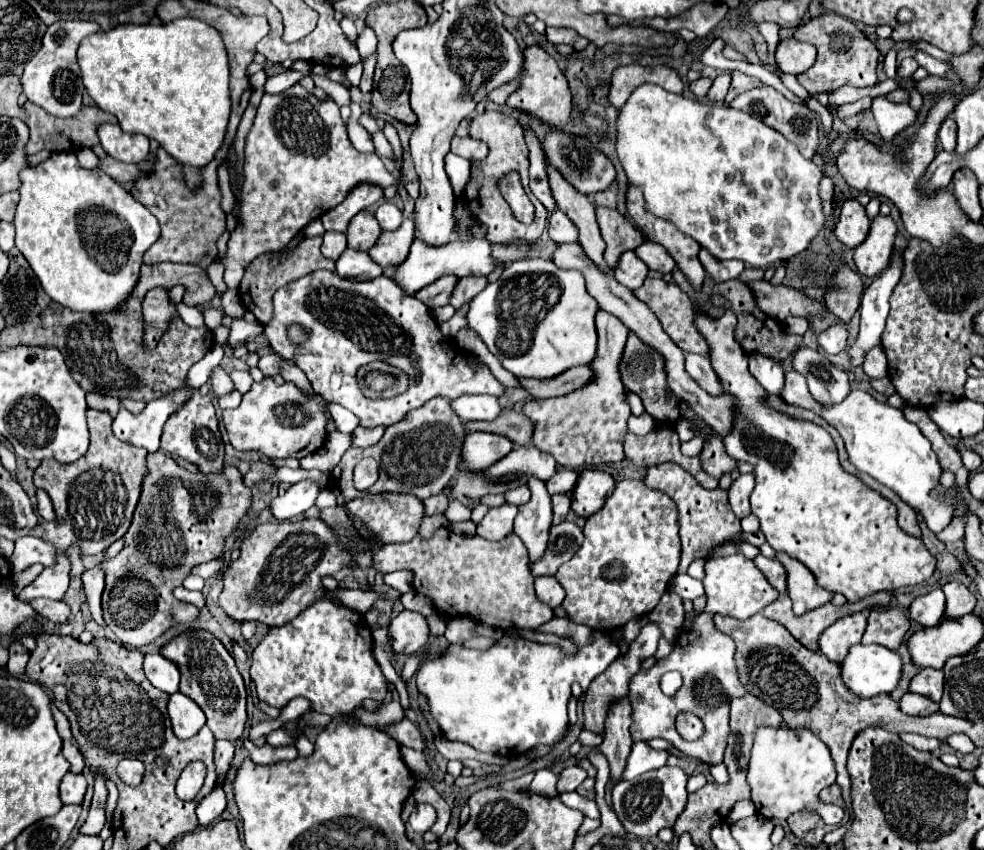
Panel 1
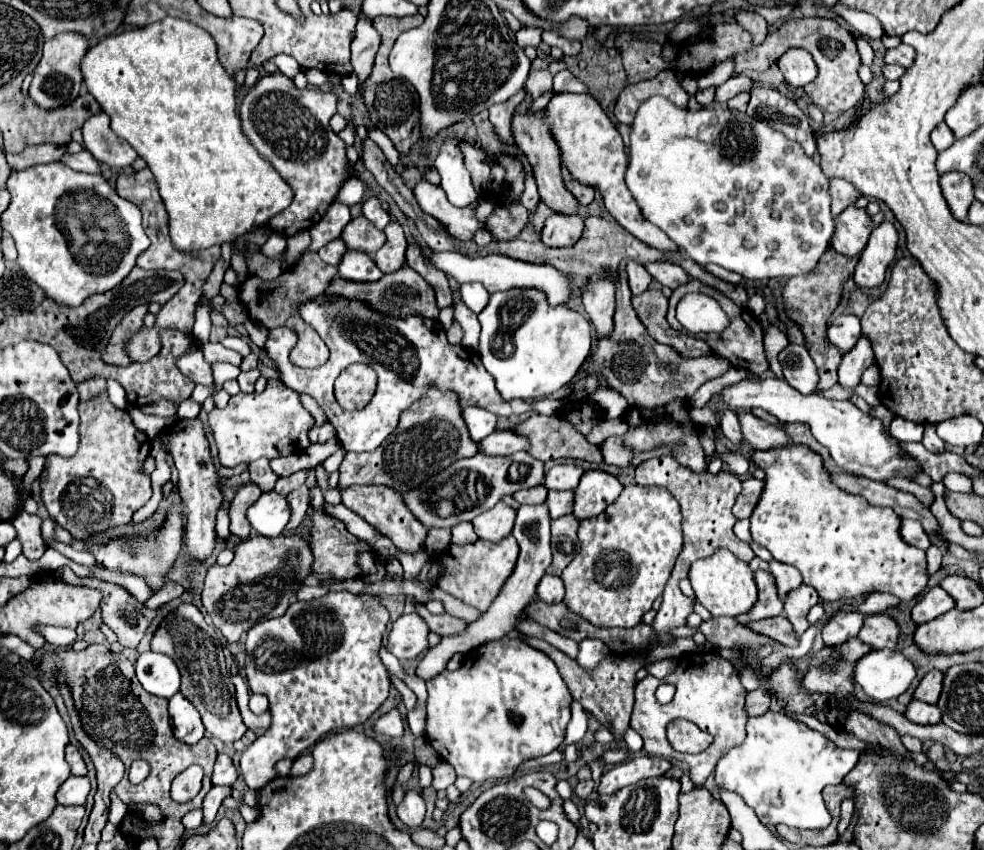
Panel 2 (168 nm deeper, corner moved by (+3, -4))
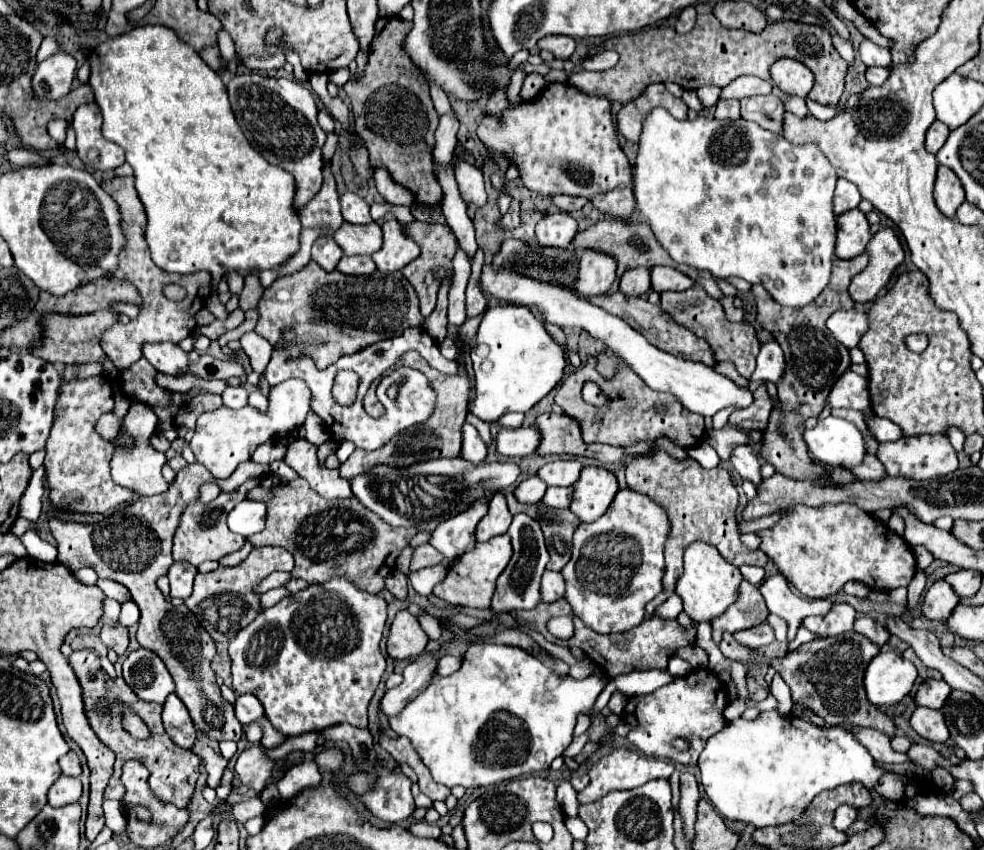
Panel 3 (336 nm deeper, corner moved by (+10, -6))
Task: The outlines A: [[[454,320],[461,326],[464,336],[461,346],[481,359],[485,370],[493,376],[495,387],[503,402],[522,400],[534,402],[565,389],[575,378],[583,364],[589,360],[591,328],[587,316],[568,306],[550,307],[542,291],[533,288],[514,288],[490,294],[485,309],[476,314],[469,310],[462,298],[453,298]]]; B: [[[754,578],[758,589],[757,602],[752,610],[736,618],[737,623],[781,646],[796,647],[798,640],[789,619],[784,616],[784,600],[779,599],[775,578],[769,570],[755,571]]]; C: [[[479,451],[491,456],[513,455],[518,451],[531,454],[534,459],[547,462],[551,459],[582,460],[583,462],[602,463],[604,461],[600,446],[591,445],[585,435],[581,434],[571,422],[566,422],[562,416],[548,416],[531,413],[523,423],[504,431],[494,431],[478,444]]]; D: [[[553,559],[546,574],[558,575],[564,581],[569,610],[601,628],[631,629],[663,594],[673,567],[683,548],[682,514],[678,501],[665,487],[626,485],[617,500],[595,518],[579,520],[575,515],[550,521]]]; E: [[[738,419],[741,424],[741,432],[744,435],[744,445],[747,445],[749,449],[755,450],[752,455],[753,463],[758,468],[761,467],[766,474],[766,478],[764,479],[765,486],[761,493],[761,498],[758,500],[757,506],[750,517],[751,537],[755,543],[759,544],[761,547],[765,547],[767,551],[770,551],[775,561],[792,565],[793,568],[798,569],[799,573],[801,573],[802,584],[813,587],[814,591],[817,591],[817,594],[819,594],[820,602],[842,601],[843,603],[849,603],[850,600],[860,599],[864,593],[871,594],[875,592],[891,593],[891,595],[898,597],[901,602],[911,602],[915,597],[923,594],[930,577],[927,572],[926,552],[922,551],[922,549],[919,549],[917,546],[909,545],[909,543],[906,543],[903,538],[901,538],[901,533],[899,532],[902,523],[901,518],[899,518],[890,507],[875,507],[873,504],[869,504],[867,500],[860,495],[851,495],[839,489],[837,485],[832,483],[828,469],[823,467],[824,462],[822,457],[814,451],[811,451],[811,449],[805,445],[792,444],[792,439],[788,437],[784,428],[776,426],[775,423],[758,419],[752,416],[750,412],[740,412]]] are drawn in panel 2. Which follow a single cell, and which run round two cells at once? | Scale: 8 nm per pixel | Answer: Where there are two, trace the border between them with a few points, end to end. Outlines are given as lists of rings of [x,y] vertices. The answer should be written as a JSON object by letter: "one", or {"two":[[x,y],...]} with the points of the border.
{"A":{"two":[[478,314],[477,318],[480,328],[476,351]]},"B":{"two":[[783,614],[751,620],[748,625]]},"C":{"two":[[513,427],[528,440],[528,451]]},"D":{"two":[[580,520],[577,527],[578,551],[564,567],[560,575]]},"E":{"two":[[791,444],[782,447],[775,446],[764,451],[755,451]]}}

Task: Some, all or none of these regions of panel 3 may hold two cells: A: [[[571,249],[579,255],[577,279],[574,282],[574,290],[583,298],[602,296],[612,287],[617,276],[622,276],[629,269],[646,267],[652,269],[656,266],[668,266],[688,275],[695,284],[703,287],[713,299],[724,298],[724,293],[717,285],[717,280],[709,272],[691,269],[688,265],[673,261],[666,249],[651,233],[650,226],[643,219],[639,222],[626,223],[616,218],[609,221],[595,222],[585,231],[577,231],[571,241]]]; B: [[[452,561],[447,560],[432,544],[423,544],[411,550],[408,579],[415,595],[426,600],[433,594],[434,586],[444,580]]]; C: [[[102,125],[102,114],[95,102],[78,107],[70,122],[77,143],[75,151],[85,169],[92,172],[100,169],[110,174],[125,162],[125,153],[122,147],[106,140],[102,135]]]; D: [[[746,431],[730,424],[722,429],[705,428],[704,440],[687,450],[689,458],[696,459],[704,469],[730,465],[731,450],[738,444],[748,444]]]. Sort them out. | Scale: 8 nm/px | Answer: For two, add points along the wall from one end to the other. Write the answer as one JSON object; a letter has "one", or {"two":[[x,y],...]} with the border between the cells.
{"A":{"two":[[579,255],[587,249],[608,254],[615,261],[615,273],[617,275]]},"B":{"two":[[448,568],[439,563],[408,572]]},"C":"one","D":{"two":[[703,440],[716,451],[720,464]]}}

